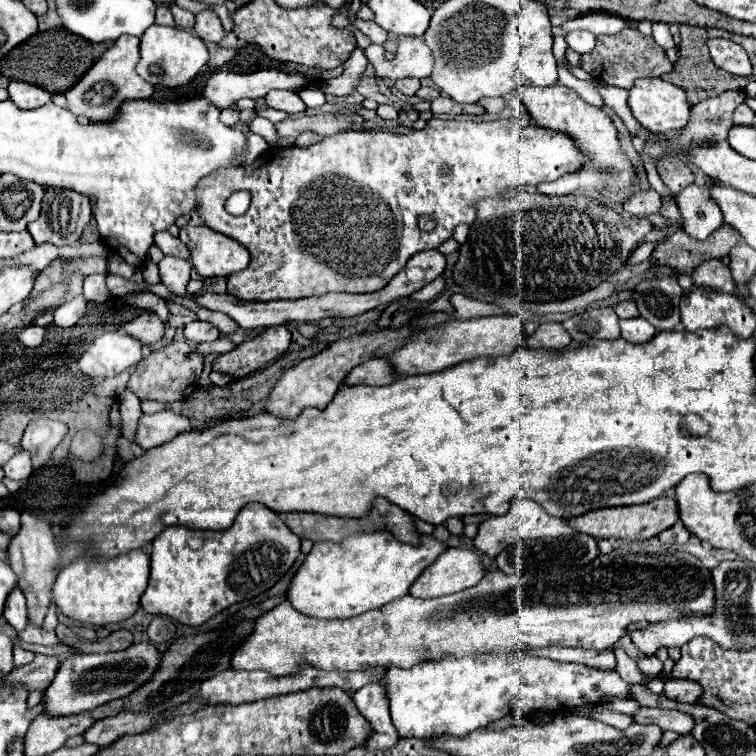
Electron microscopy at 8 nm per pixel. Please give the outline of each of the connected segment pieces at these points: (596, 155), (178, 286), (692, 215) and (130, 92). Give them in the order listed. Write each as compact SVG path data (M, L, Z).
M554 85L554 87L520 87L516 89L516 95L526 103L530 115L534 117L536 125L542 125L544 129L562 131L580 149L580 153L586 155L586 175L584 169L566 177L560 177L550 183L540 183L538 193L550 195L550 197L562 197L562 195L574 195L574 193L618 193L624 189L630 189L636 181L636 169L624 155L616 127L612 119L598 107L592 107L586 103L576 91Z
M164 257L160 263L160 277L162 283L176 295L186 295L186 285L190 281L190 271L192 271L192 263L180 257Z
M706 181L702 185L694 183L676 195L676 205L684 219L684 231L694 239L706 239L722 225L720 207L708 193L712 185L714 181Z
M124 35L116 39L116 43L84 73L84 79L76 87L70 87L64 97L68 101L68 109L74 115L82 115L90 121L108 121L116 115L118 107L128 99L148 99L154 91L150 83L146 83L136 73L136 63L140 59L140 41L138 37Z

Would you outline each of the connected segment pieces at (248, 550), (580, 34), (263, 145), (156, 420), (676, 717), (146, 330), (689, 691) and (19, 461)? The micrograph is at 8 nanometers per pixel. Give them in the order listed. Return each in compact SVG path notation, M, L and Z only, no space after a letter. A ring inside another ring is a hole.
M260 503L246 505L234 519L234 525L226 531L198 533L188 527L166 527L152 545L150 581L140 605L146 613L166 615L184 625L202 625L232 603L262 595L292 567L296 557L300 555L300 537L286 527L278 513L270 511Z
M572 31L566 35L566 43L570 45L570 49L584 55L594 49L594 35L590 33L590 39L588 39L588 31Z
M248 133L248 149L246 149L246 153L240 157L240 165L250 165L250 163L254 163L266 149L268 149L268 143L266 143L260 135Z
M172 411L142 415L134 435L134 443L138 443L142 449L152 449L166 441L172 441L178 433L190 431L190 429L192 429L190 421Z
M640 707L638 713L634 715L636 723L648 723L648 725L658 725L662 731L676 731L676 733L690 733L694 727L694 721L690 715L680 713L680 711L666 711L666 709L650 709L650 707Z
M142 313L140 317L122 325L122 329L132 337L140 339L144 345L156 343L164 337L164 323L156 313Z
M668 679L664 683L664 695L668 699L678 701L678 703L696 703L700 693L702 693L702 687L698 683L694 683L694 681Z
M22 449L20 453L16 453L16 455L4 465L4 473L6 473L6 477L16 479L16 481L28 479L30 473L32 473L32 463L30 463L28 451Z

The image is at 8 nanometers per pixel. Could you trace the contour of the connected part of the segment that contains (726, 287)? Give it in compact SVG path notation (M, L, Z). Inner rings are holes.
M704 261L694 273L692 273L694 285L696 287L710 287L710 289L718 289L718 291L726 291L726 293L734 293L736 285L728 267L720 261Z

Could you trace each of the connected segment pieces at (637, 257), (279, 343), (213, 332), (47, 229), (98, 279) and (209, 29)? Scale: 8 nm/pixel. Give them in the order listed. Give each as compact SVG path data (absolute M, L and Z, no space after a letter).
M640 243L634 251L632 251L632 255L628 257L628 261L626 261L626 265L636 265L636 263L642 263L642 261L646 261L648 257L650 257L650 253L654 251L654 247L656 247L656 243Z
M284 325L268 327L262 335L252 341L240 343L228 353L222 353L214 359L212 369L232 379L246 377L258 369L264 369L270 361L282 357L290 345L290 331Z
M196 319L184 327L184 337L192 343L204 343L204 341L216 341L220 337L220 331L212 327L212 323Z
M48 187L44 201L42 201L42 213L34 223L28 225L28 231L32 233L36 245L52 243L56 247L64 247L64 245L72 245L80 239L90 217L92 217L92 209L90 209L90 199L86 195L80 195L80 193L68 191L68 189Z
M90 275L84 279L84 297L86 301L106 301L110 291L106 287L106 275Z
M206 9L206 11L202 11L202 13L196 15L194 31L196 31L196 35L200 39L212 41L212 43L220 43L220 39L226 35L220 17L214 11L210 11L210 9Z

